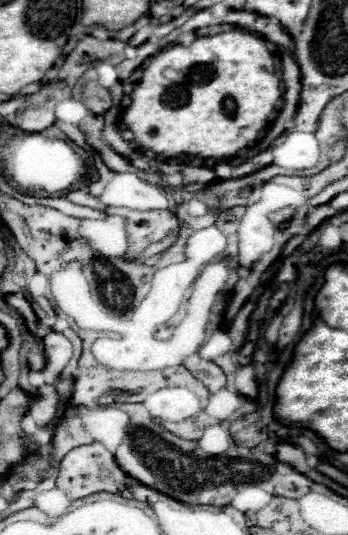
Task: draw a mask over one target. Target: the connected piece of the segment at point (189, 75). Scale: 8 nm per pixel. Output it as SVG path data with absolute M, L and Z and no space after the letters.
M232 28L216 36L200 36L190 46L172 44L152 56L140 82L130 94L130 106L124 108L122 120L132 130L138 146L162 154L164 158L186 154L224 160L250 146L260 132L266 130L270 116L276 112L282 98L280 82L282 80L264 40L242 28Z

